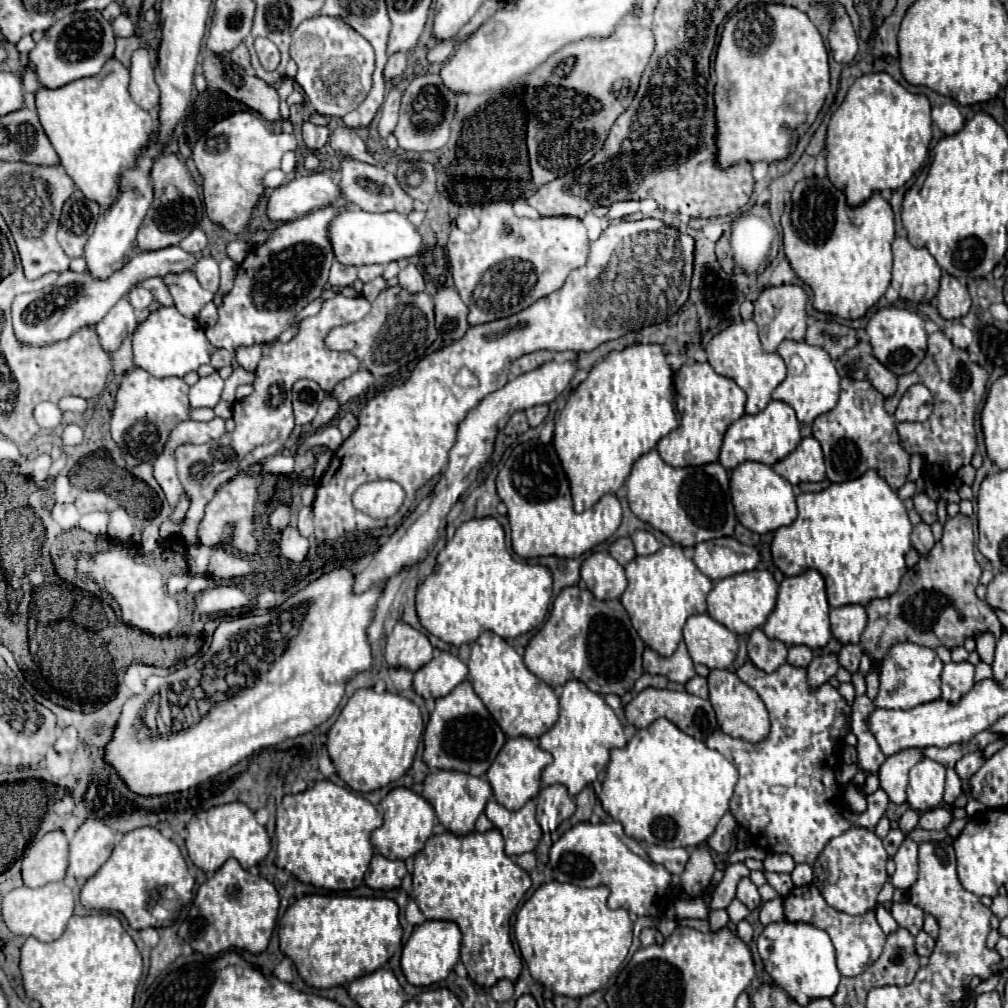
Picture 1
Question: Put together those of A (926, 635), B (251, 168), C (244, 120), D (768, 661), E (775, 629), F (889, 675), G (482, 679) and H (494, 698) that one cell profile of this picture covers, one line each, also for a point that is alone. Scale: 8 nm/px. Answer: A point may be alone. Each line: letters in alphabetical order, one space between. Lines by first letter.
A
B C
D
E
F
G H

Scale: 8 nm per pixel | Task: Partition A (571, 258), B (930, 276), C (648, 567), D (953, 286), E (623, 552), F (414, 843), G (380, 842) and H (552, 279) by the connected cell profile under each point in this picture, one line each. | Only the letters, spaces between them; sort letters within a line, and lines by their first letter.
A H
B
C
D
E
F G

